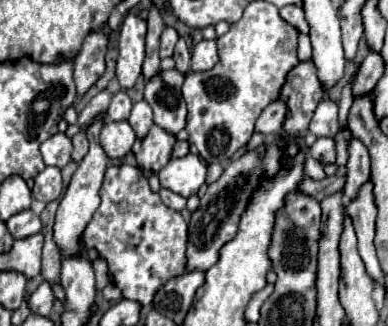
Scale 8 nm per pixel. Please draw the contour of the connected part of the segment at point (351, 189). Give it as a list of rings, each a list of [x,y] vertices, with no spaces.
[[[353,139],[349,143],[349,161],[347,161],[347,181],[345,195],[353,201],[359,195],[359,189],[369,181],[369,153],[361,141]]]

